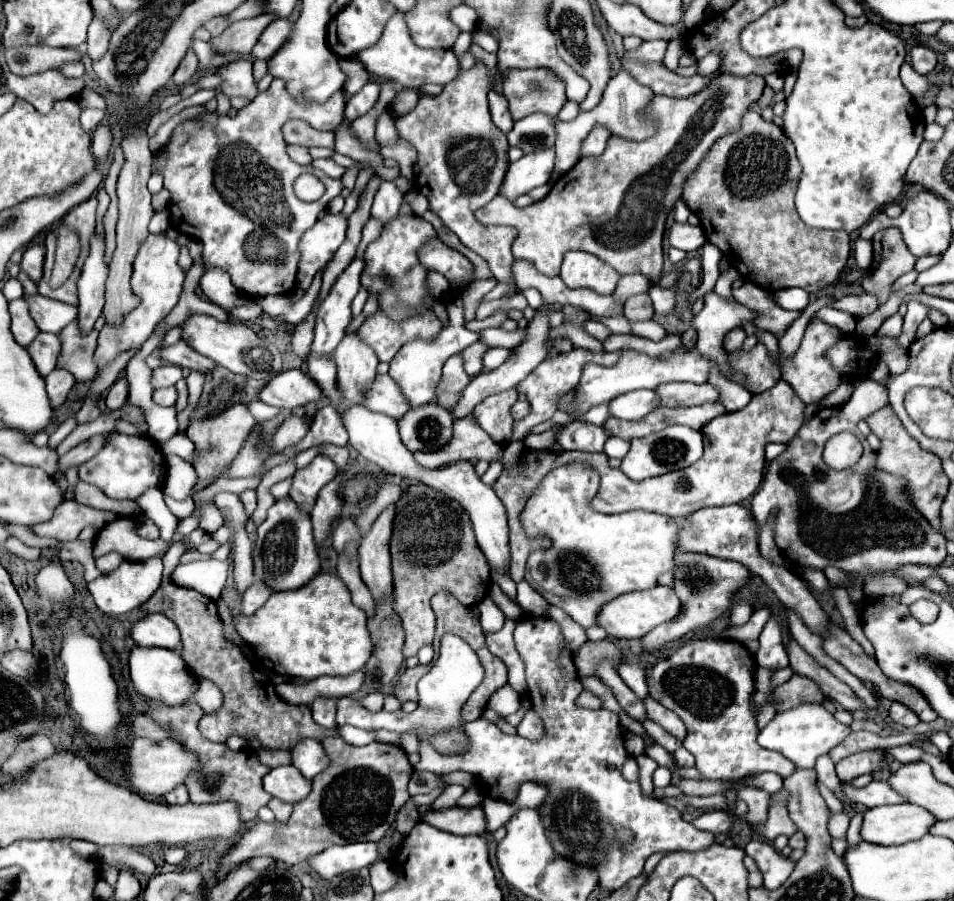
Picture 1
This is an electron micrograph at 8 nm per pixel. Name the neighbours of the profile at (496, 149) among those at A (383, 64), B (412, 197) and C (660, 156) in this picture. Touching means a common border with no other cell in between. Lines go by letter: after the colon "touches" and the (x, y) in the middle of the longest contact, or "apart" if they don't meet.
A: touches (455, 79)
B: touches (423, 195)
C: touches (497, 225)

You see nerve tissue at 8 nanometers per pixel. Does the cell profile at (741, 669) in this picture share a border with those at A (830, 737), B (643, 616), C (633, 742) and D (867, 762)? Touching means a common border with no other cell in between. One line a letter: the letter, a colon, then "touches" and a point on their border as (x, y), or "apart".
A: touches (774, 750)
B: apart
C: apart
D: apart

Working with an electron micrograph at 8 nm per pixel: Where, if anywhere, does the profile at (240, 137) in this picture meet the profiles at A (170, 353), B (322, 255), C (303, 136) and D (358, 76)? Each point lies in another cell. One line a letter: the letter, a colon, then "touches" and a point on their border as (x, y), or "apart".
A: apart
B: touches (299, 253)
C: touches (306, 123)
D: touches (343, 95)

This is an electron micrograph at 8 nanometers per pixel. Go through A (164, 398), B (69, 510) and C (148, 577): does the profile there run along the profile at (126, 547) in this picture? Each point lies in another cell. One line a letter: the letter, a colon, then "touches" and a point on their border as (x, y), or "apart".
A: apart
B: touches (107, 523)
C: touches (142, 561)

